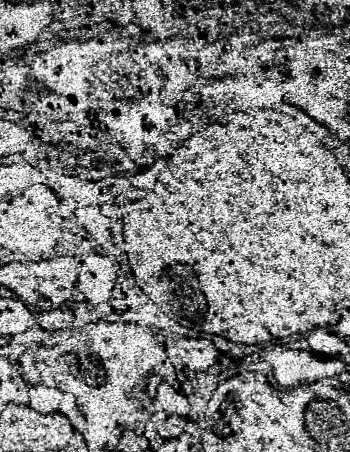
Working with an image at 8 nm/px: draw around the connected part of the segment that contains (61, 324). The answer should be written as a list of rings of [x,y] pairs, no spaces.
[[[47,311],[37,319],[39,327],[47,329],[47,331],[63,331],[69,329],[73,325],[73,313],[71,311]]]

